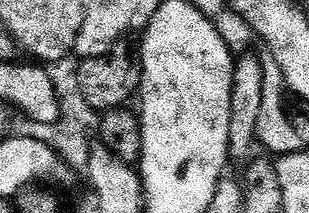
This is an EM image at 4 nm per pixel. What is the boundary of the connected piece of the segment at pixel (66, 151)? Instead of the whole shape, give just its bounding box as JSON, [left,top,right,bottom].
[39,54,101,174]

